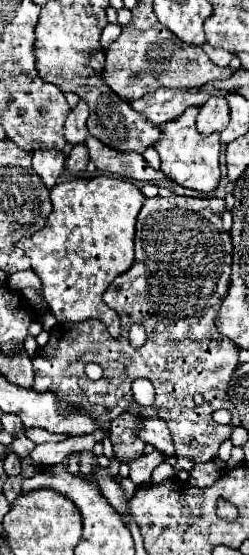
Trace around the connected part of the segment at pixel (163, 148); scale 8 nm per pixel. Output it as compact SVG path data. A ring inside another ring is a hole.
M188 108L188 112L184 112L178 120L170 124L162 124L162 138L154 144L154 148L160 154L162 172L166 174L166 178L170 178L180 186L208 194L216 190L220 182L220 164L218 164L220 136L212 134L204 138L196 130L196 116L198 116L198 108Z

